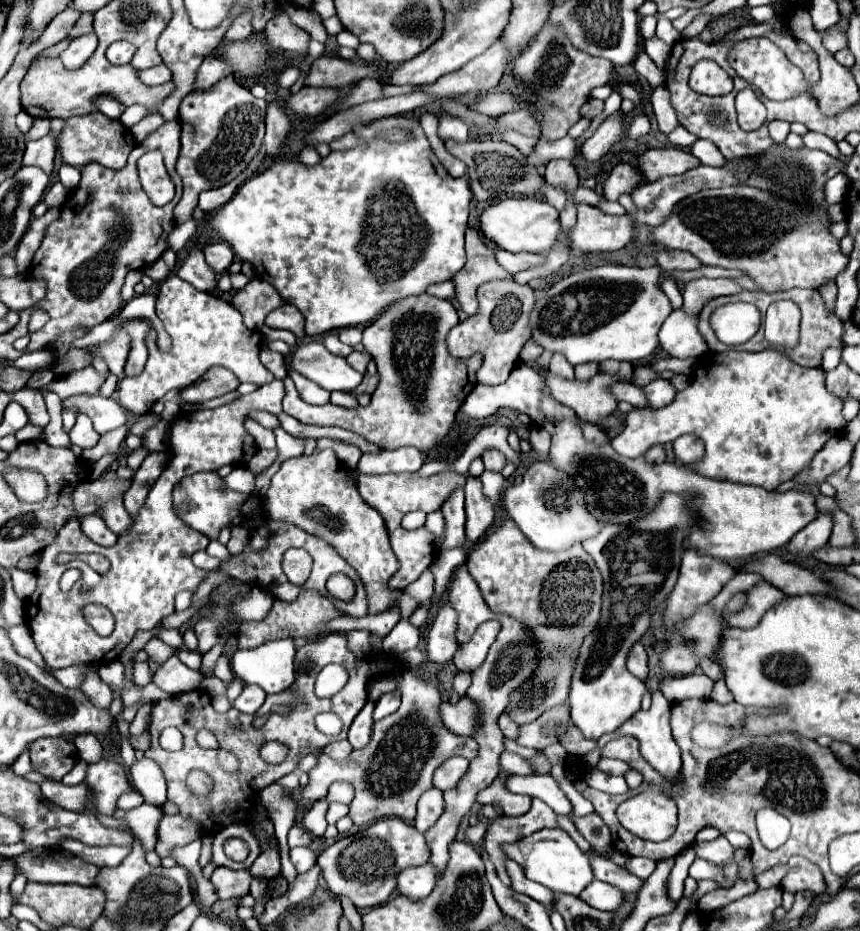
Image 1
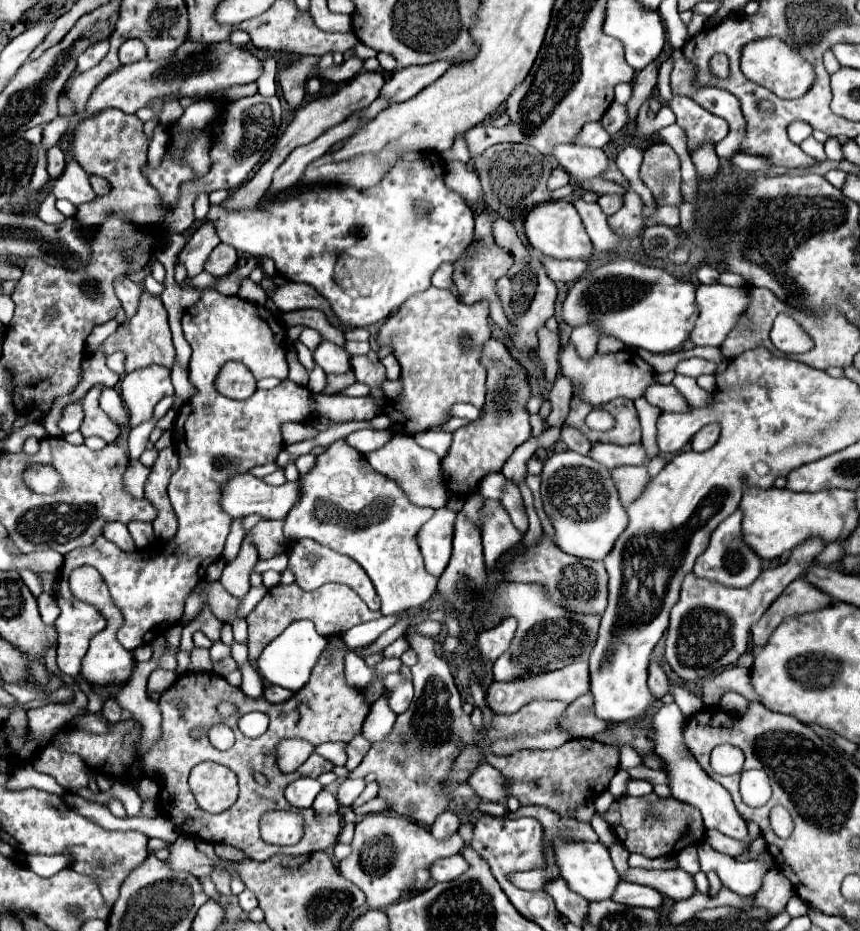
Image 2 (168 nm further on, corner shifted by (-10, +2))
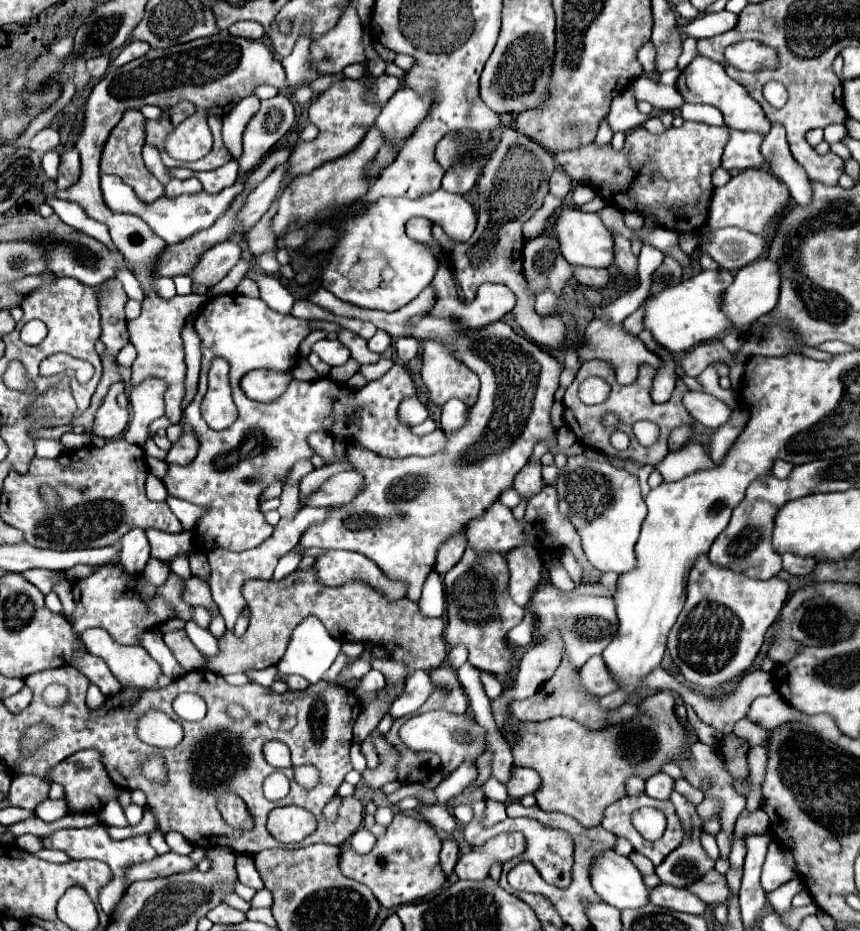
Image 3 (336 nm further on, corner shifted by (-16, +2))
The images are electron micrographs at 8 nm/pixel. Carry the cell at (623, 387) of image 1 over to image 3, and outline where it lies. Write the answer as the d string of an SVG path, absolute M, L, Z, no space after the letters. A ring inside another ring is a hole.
M690 391L688 395L684 395L684 405L688 407L690 415L698 423L702 423L704 427L710 427L710 429L720 427L732 415L732 409L724 401L720 401L712 395L706 395L706 393Z

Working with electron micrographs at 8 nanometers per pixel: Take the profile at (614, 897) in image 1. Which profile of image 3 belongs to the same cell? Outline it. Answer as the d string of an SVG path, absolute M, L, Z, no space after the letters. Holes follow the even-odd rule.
M664 883L658 885L656 889L652 889L652 903L658 907L668 907L668 909L692 913L692 915L704 915L708 911L708 905L704 901L700 901L688 889L668 887Z

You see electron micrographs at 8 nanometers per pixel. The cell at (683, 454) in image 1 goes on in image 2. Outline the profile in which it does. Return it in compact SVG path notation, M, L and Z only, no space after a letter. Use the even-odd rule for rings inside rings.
M706 425L704 429L700 429L700 431L692 437L690 445L692 445L694 451L706 451L706 449L710 449L716 441L718 441L718 425Z

